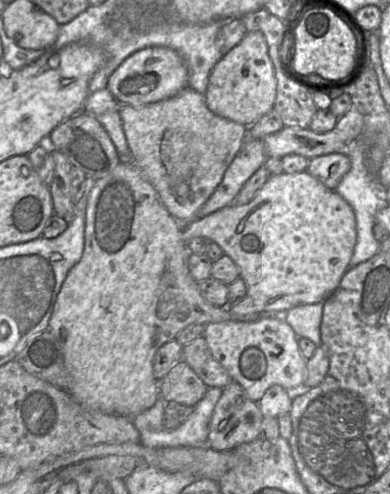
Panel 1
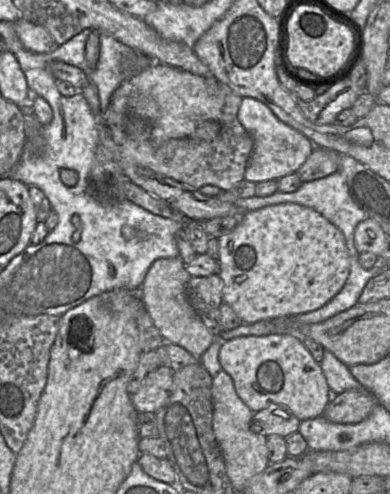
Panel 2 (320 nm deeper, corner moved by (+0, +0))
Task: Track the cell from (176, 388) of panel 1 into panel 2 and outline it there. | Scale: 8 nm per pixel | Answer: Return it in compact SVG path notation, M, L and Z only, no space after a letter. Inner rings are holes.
M161 365L147 375L141 388L131 395L140 414L155 415L164 406L172 391L173 374L169 365Z

